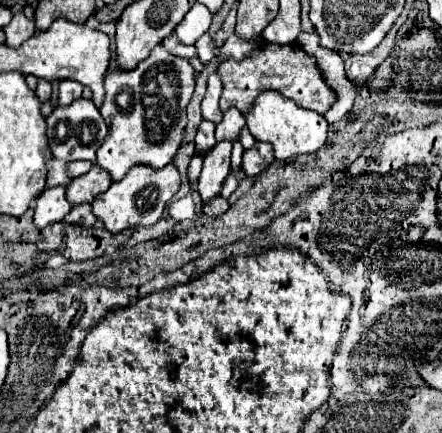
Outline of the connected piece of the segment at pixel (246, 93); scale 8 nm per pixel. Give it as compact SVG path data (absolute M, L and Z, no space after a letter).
M256 36L254 40L256 40L256 50L252 50L248 58L244 58L242 62L226 60L218 66L220 78L224 82L224 92L220 98L222 112L234 106L244 114L244 108L248 108L248 104L252 104L252 100L256 100L256 96L266 90L280 92L282 96L288 96L288 100L300 104L300 108L314 110L320 114L324 114L332 106L334 102L332 88L324 82L324 76L316 66L314 56L308 56L304 50L298 50L296 46L268 44L264 42L262 36Z

